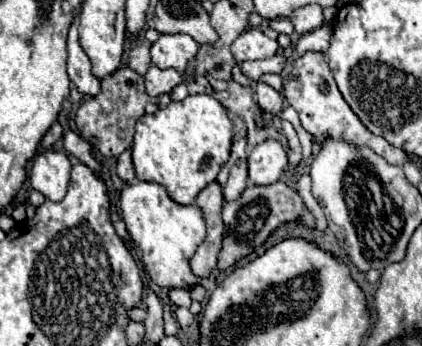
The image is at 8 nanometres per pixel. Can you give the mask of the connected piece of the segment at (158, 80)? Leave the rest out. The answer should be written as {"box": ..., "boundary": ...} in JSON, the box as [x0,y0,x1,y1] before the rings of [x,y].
{"box":[144,64,182,96],"boundary":[[[152,64],[148,68],[148,72],[144,74],[144,80],[146,80],[146,92],[150,96],[160,96],[160,94],[172,92],[172,88],[182,82],[182,76],[172,68],[162,70],[162,68]]]}

